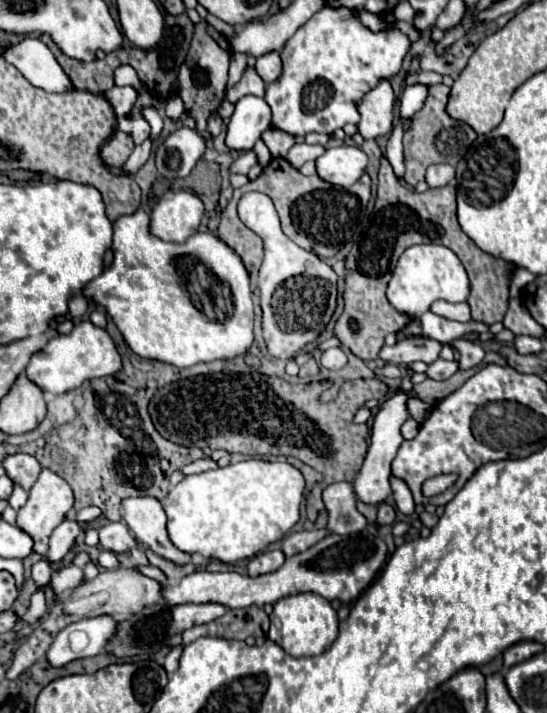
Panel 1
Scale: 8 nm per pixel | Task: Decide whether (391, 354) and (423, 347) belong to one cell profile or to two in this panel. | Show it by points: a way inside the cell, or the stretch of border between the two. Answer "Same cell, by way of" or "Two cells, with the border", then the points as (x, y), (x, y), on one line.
Same cell, by way of (404, 349)

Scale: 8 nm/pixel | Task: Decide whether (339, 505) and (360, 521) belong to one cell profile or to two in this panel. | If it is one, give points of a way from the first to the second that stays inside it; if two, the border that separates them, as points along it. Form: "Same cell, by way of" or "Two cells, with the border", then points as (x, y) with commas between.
Same cell, by way of (350, 510)

